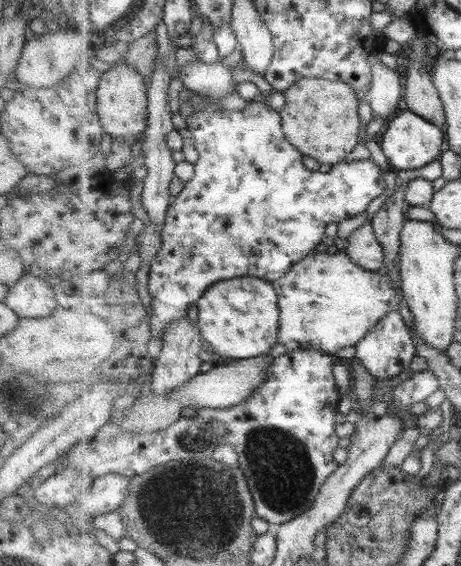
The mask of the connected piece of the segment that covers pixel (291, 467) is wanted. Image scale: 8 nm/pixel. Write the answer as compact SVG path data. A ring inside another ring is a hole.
M321 349L287 350L284 355L280 355L273 359L271 366L269 366L267 370L267 380L265 380L265 382L261 384L261 387L258 390L255 390L249 398L247 398L247 401L244 401L242 404L229 409L197 410L197 416L181 418L177 424L173 424L166 429L161 429L152 433L125 433L117 423L107 423L98 430L98 433L91 443L80 442L70 446L70 449L55 463L53 462L53 465L47 471L56 472L59 469L71 468L73 470L79 470L81 474L87 474L87 470L89 470L91 474L95 476L95 479L105 476L105 474L113 473L134 479L135 477L147 473L149 470L161 469L163 464L167 464L171 461L183 461L186 458L207 458L213 455L213 451L220 444L229 443L237 449L240 456L240 467L246 474L247 482L249 483L250 491L255 501L257 516L278 527L311 509L315 504L315 499L319 496L323 485L326 484L327 479L331 474L335 473L335 470L339 469L339 464L333 460L333 454L335 454L335 450L340 447L341 442L341 438L339 441L339 436L337 436L337 432L335 432L335 416L337 416L339 401L341 400L335 373L333 373L336 361L337 359L335 359L333 354L323 353Z

